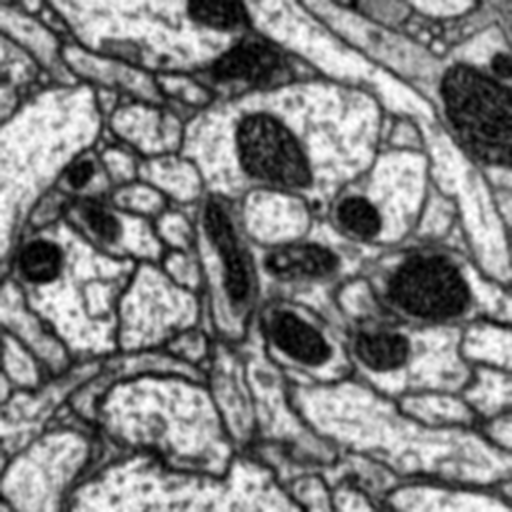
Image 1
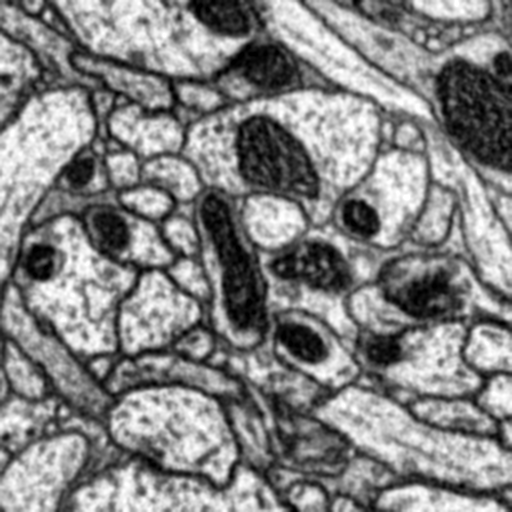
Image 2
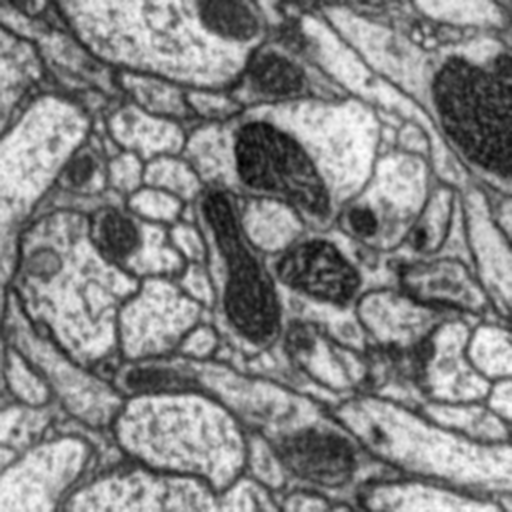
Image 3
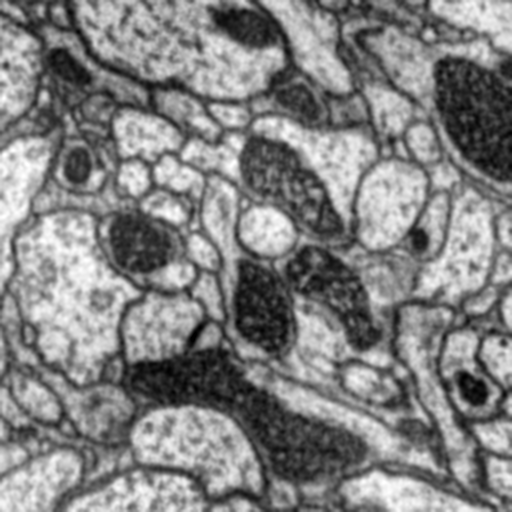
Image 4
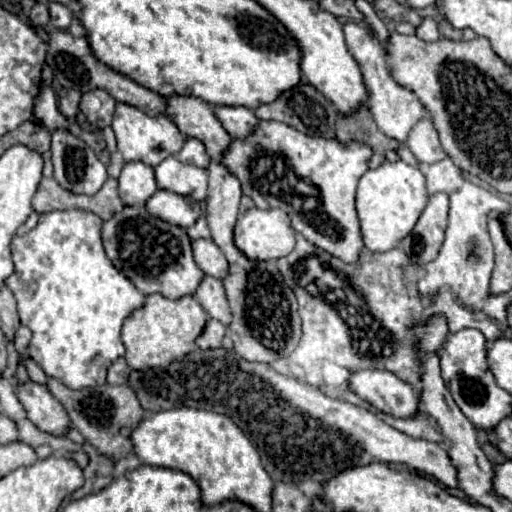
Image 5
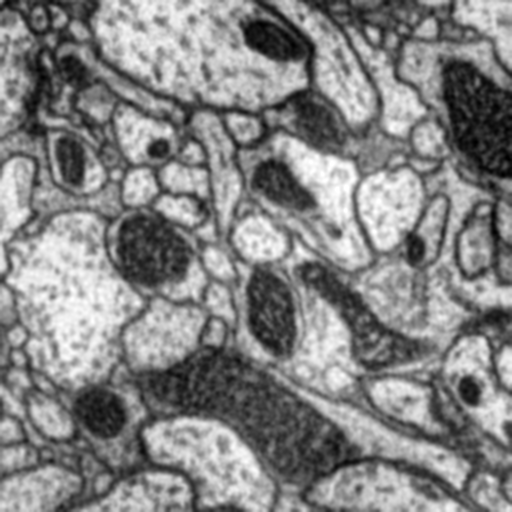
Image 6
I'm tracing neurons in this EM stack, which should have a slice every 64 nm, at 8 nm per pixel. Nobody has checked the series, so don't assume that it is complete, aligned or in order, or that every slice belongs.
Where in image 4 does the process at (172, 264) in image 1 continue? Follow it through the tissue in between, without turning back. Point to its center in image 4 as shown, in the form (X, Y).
(205, 289)

